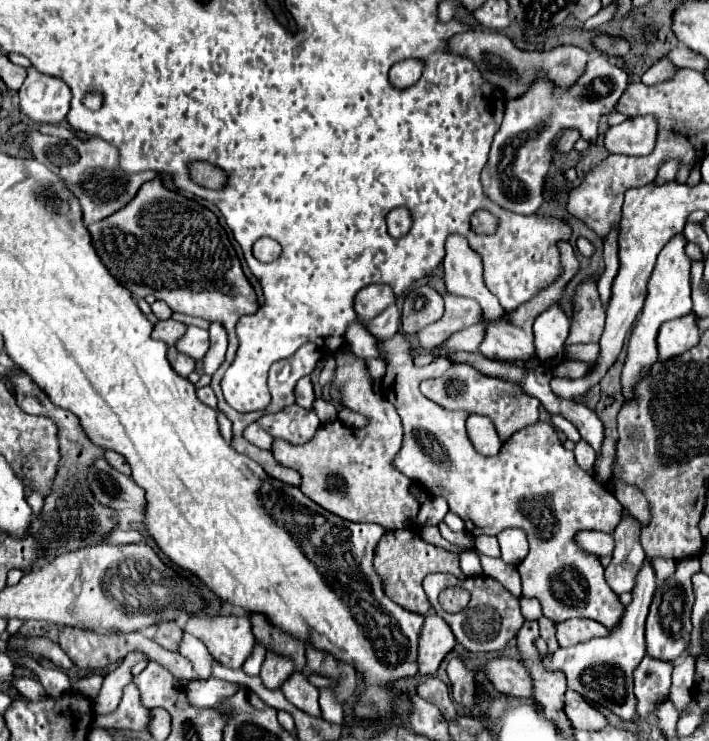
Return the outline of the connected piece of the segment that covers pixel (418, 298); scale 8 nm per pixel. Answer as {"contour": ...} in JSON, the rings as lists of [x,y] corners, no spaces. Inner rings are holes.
{"contour":[[[428,285],[414,287],[406,297],[402,305],[402,331],[404,335],[416,335],[418,329],[424,329],[426,325],[438,321],[444,313],[444,303]]]}

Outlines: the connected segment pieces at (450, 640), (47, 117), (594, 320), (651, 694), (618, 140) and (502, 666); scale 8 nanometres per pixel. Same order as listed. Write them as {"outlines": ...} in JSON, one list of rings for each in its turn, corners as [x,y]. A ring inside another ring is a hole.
{"outlines":[[[[430,613],[424,617],[424,629],[420,633],[420,647],[418,647],[418,663],[420,663],[420,675],[434,675],[444,661],[444,657],[454,649],[456,637],[450,629],[450,625]]],[[[34,67],[28,69],[28,77],[20,87],[20,109],[26,117],[38,123],[60,123],[70,109],[72,91],[56,77],[44,75]]],[[[586,281],[576,291],[574,321],[568,343],[598,343],[604,327],[604,307],[594,281]]],[[[646,655],[638,669],[634,669],[634,693],[642,719],[648,719],[654,707],[668,699],[672,667],[672,661],[658,661]]],[[[632,117],[616,127],[610,127],[604,145],[612,153],[650,155],[658,137],[658,121],[654,117]]],[[[490,659],[486,663],[486,675],[502,695],[516,699],[534,699],[530,673],[526,673],[526,667],[518,659]]]]}

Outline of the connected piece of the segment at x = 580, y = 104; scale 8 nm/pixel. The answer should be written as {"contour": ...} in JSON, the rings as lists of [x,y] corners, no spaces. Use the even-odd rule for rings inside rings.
{"contour":[[[598,53],[598,59],[594,57],[588,60],[584,75],[578,79],[576,85],[568,89],[554,85],[544,71],[538,71],[530,89],[524,95],[506,103],[504,121],[494,135],[486,171],[482,171],[484,193],[494,203],[512,213],[536,213],[544,201],[544,183],[554,157],[556,133],[566,127],[576,127],[588,141],[594,143],[598,137],[598,121],[602,119],[602,115],[614,111],[626,87],[626,71],[612,65],[602,53]]]}

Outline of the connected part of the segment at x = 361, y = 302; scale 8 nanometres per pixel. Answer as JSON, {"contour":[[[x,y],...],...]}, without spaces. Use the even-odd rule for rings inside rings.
{"contour":[[[372,284],[356,295],[356,313],[362,321],[368,321],[394,303],[394,293],[386,284]]]}

